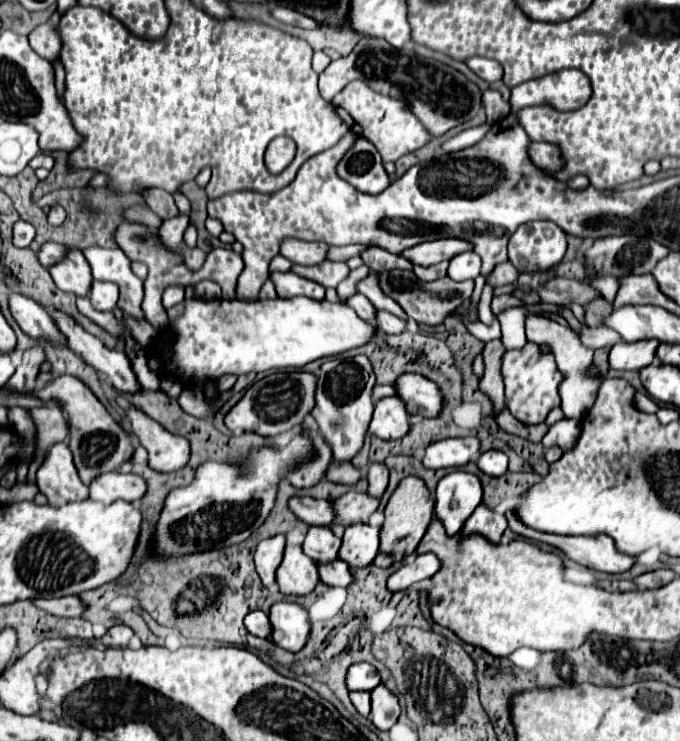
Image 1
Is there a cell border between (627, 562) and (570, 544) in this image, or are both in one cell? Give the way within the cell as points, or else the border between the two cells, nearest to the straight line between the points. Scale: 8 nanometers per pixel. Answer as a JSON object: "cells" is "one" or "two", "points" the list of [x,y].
{"cells":"one","points":[[599,557]]}

